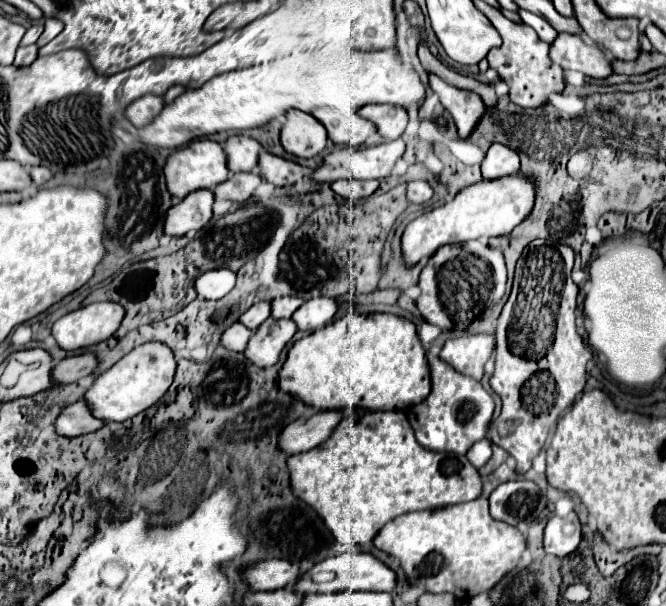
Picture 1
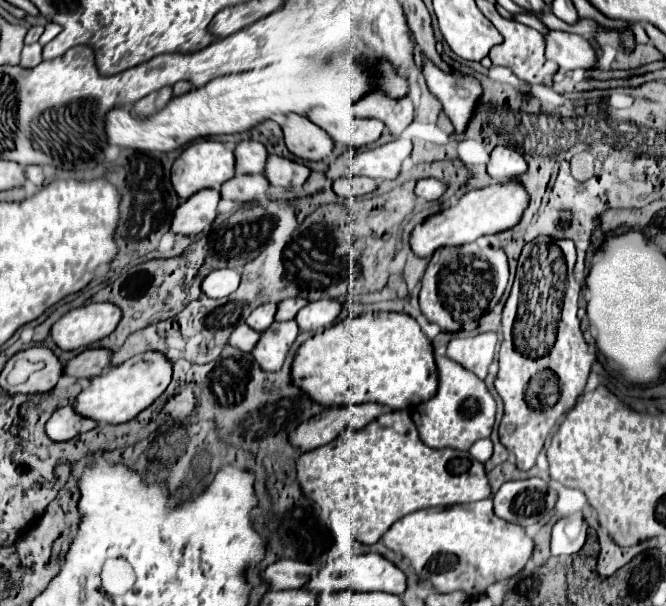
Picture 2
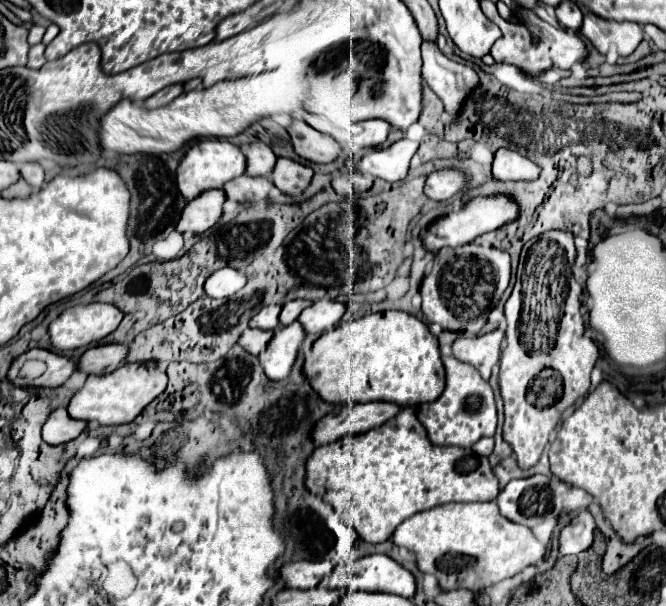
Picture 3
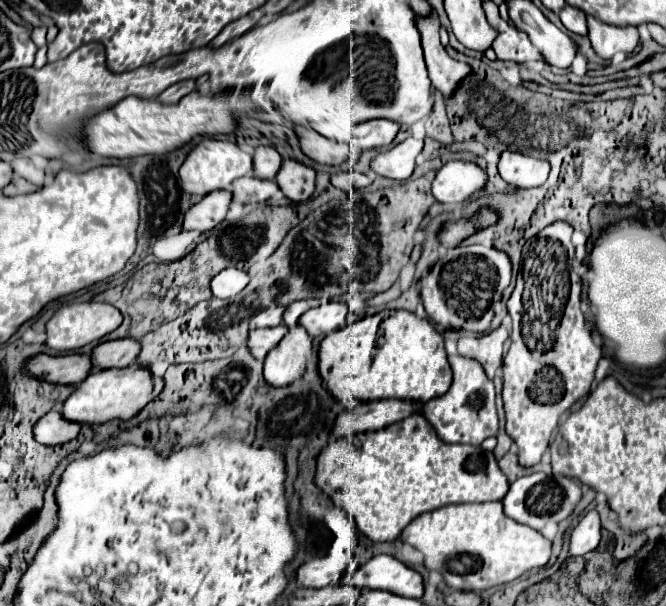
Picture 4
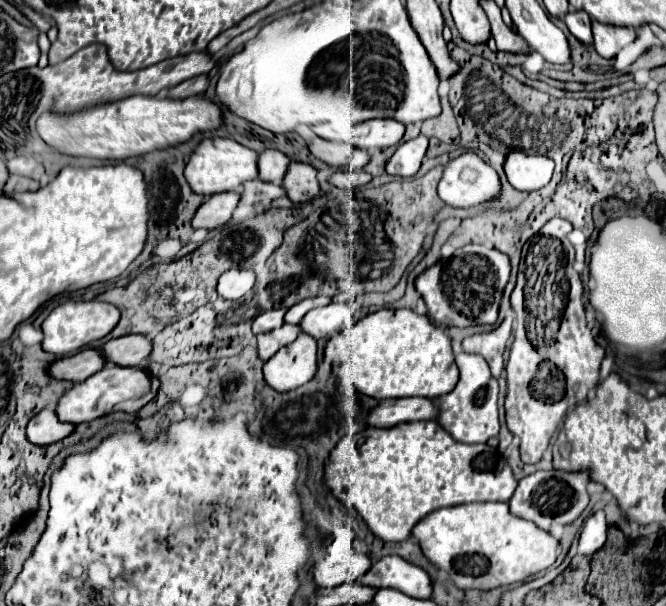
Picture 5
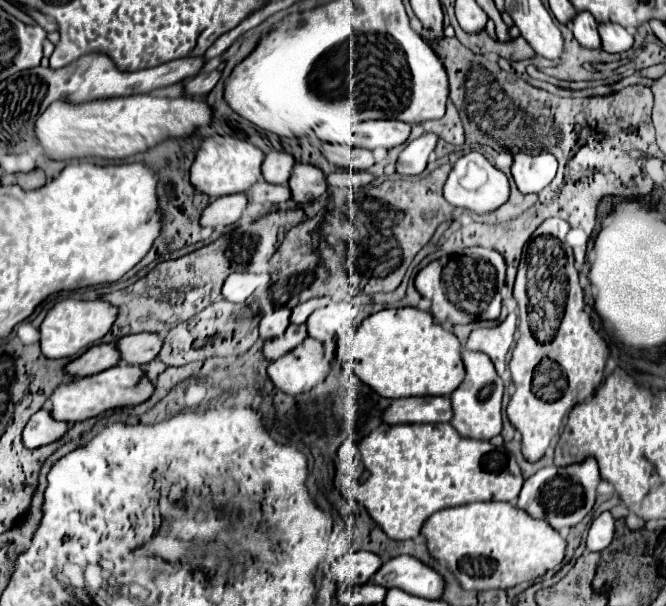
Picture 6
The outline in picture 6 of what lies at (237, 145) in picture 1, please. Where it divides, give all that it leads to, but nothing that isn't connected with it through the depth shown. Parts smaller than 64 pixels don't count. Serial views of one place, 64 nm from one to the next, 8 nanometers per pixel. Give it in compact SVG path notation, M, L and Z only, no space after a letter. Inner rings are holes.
M268 152L262 162L262 176L270 184L286 184L296 160L286 152Z

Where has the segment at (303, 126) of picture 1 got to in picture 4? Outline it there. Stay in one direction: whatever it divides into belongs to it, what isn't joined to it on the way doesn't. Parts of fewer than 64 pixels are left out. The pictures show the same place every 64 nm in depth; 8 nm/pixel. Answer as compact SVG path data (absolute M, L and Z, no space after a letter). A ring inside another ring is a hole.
M294 126L294 132L300 140L300 150L314 162L318 164L328 164L328 166L340 166L346 160L356 160L360 156L360 152L352 150L348 144L336 142L336 140L328 140L324 136L320 136L314 130L306 130L302 126Z

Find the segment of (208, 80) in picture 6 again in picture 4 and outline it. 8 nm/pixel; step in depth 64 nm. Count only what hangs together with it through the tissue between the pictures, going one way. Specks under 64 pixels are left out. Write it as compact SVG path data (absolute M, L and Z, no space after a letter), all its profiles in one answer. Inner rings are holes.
M184 80L184 82L178 82L178 84L168 86L162 94L156 96L156 102L160 102L160 104L174 104L174 102L178 102L182 96L190 94L192 90L194 90L194 80Z

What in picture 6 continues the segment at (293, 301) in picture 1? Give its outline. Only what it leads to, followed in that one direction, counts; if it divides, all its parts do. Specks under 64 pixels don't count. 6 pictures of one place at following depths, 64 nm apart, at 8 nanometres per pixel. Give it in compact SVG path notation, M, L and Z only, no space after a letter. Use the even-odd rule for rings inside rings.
M314 298L314 300L308 300L308 302L302 302L298 304L292 314L290 314L290 322L292 324L304 324L304 320L308 318L310 312L314 312L316 308L320 306L326 306L326 298Z

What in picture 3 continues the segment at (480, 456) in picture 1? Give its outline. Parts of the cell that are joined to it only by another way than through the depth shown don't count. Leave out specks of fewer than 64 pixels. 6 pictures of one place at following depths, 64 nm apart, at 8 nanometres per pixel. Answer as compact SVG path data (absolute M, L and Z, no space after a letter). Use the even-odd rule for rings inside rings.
M484 438L484 440L478 440L472 450L478 454L478 456L490 456L492 454L492 448L494 448L494 438Z

